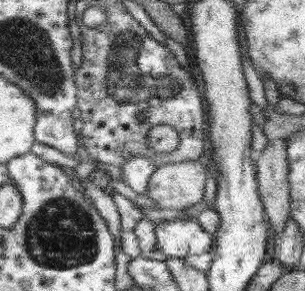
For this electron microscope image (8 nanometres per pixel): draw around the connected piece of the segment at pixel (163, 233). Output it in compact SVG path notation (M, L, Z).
M184 217L155 225L154 235L154 248L172 259L206 254L213 250L215 240L215 236L207 232L197 219Z

